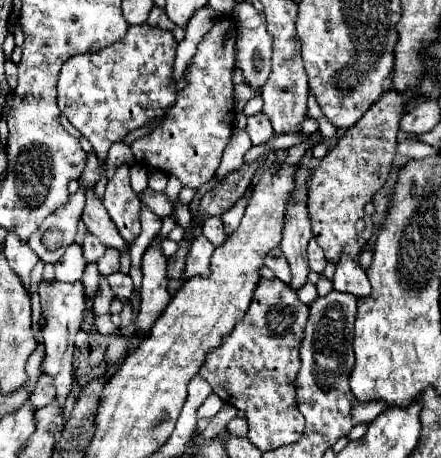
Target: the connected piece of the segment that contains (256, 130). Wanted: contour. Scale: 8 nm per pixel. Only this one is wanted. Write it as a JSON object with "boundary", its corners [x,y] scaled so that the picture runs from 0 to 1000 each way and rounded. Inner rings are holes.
{"boundary":[[[583,249],[583,253],[560,258],[560,288],[565,288],[565,297],[569,297],[574,319],[601,314],[601,310],[624,293],[624,288],[615,284],[615,266],[605,266],[605,253],[601,253],[601,249]]]}

